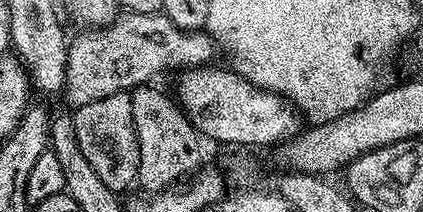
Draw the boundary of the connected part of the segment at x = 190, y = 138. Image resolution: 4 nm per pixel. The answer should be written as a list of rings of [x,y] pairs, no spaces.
[[[146,83],[137,86],[131,93],[131,115],[135,115],[135,127],[139,139],[139,159],[141,160],[136,184],[142,185],[145,188],[142,190],[146,194],[160,193],[163,189],[174,188],[202,168],[203,138],[201,134],[189,122],[185,110],[172,96],[169,98],[163,90],[152,89],[153,87],[152,84]]]

